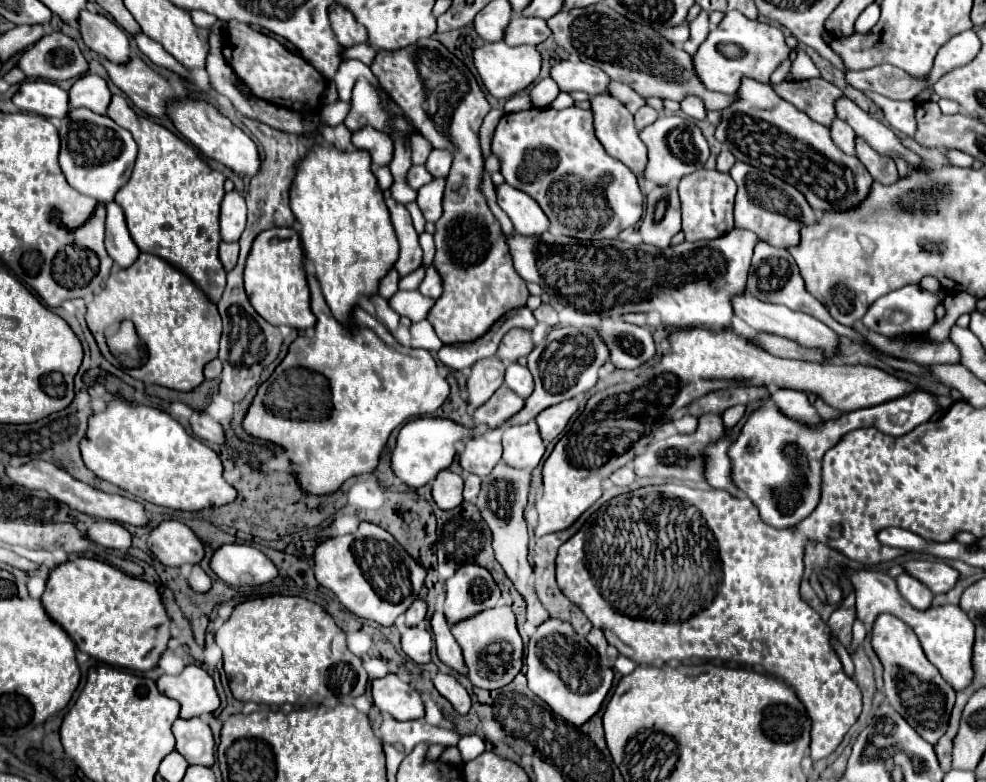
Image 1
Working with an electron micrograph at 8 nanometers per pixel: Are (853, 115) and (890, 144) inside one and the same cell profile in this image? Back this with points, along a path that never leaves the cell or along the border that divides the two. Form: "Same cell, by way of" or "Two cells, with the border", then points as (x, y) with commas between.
Same cell, by way of (872, 129)

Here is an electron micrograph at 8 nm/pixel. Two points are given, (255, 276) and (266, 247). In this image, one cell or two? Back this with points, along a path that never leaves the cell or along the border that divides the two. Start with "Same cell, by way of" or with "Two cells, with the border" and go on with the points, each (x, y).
Same cell, by way of (261, 258)

